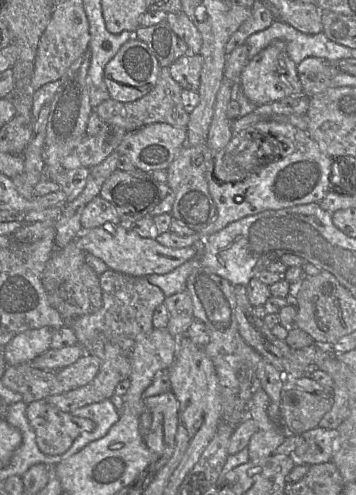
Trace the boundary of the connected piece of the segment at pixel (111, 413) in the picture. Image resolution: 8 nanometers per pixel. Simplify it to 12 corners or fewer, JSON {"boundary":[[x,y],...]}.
{"boundary":[[111,398],[70,414],[92,420],[95,429],[62,454],[62,460],[103,438],[121,416]]}

